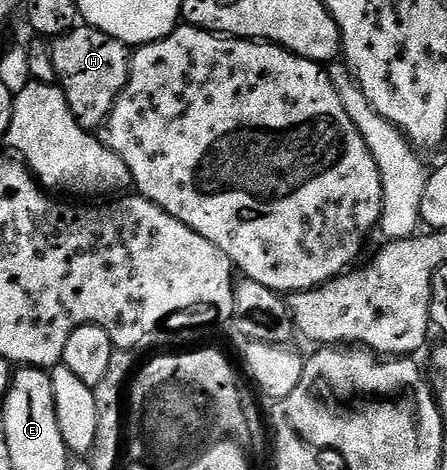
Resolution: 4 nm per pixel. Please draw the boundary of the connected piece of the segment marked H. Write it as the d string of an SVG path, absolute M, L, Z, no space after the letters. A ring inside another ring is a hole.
M80 24L50 43L57 84L69 100L69 108L86 130L98 131L113 112L115 101L131 74L131 54L124 42L97 28Z

